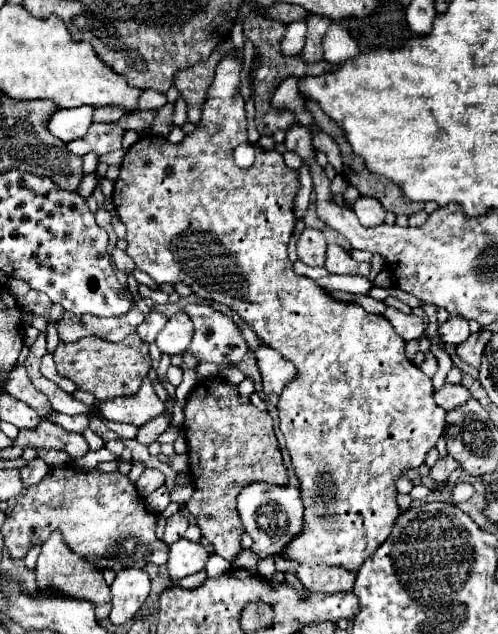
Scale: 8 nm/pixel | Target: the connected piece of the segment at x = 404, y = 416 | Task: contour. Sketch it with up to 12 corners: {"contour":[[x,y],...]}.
{"contour":[[242,55],[112,203],[158,285],[296,367],[304,501],[278,553],[348,571],[446,411],[390,321],[296,275],[298,171],[248,169]]}

